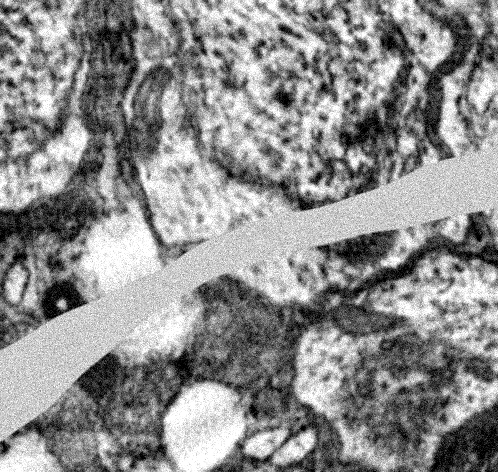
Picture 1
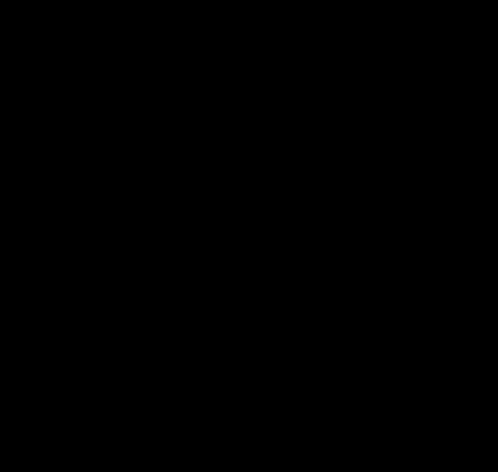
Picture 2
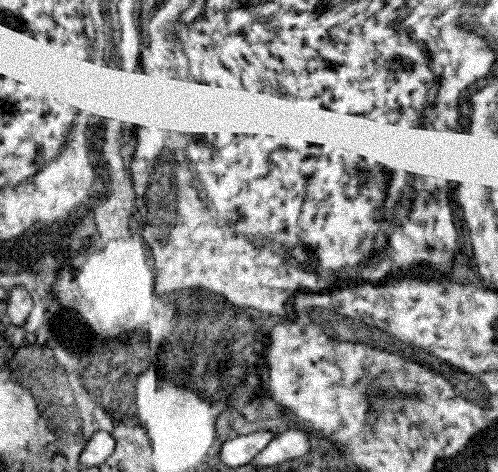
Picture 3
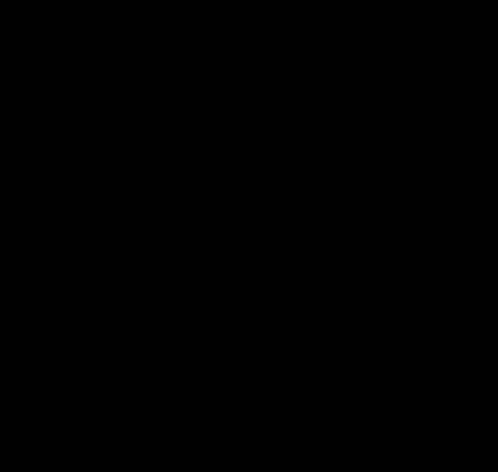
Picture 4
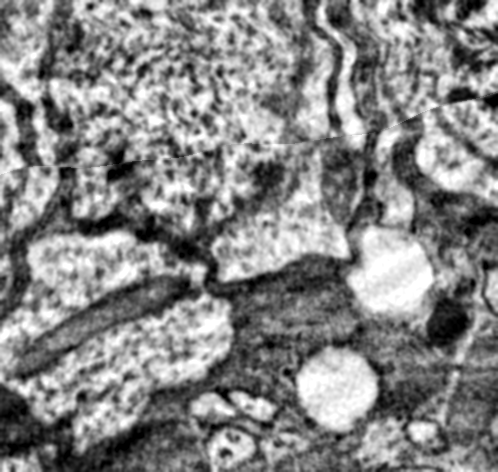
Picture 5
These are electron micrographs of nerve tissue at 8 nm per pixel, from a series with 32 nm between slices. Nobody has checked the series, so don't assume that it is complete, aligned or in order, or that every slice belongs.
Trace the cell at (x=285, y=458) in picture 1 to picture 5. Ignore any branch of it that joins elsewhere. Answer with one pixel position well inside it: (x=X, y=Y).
(x=208, y=403)

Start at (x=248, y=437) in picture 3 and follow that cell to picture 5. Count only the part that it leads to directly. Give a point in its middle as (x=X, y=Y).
(x=260, y=409)

